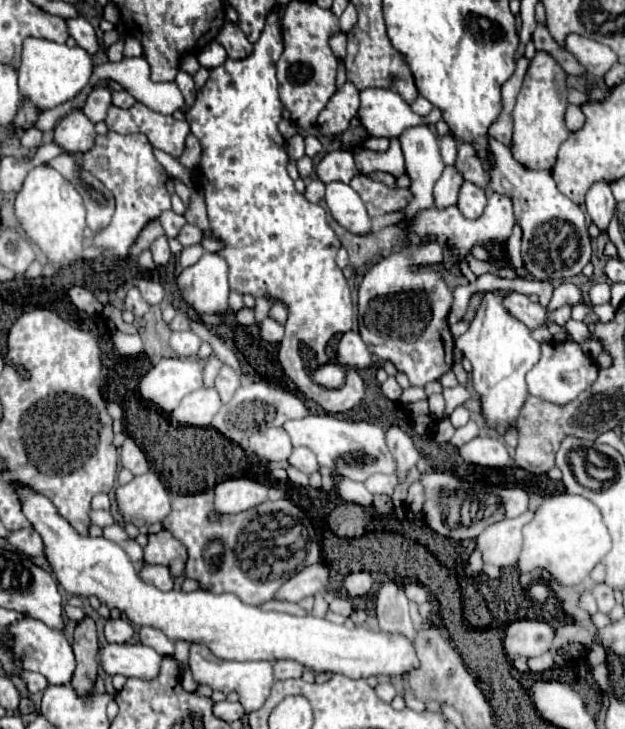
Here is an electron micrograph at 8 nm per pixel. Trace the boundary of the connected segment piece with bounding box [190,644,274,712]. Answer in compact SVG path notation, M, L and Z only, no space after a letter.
M192 644L190 646L190 672L194 676L196 684L206 684L212 690L220 690L224 694L236 692L240 696L240 704L246 708L246 712L258 710L264 706L270 688L274 684L274 662L230 662L216 658L206 646Z

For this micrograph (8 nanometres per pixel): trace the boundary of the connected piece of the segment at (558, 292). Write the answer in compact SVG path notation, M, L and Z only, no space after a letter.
M562 282L562 284L556 286L548 310L556 310L556 308L560 308L564 304L576 306L576 304L580 304L580 300L582 300L582 292L578 290L578 286L572 284L572 282Z

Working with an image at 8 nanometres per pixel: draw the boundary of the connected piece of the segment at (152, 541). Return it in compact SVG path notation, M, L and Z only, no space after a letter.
M162 530L148 538L148 546L144 548L144 562L168 566L172 578L176 578L176 576L184 574L186 548L170 532Z

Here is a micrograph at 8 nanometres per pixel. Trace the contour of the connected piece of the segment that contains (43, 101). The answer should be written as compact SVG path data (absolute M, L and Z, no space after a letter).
M26 38L22 50L22 66L18 68L18 88L20 98L30 100L38 110L48 110L66 100L72 100L92 76L92 58L80 46L68 48L66 44L56 44L40 38Z

